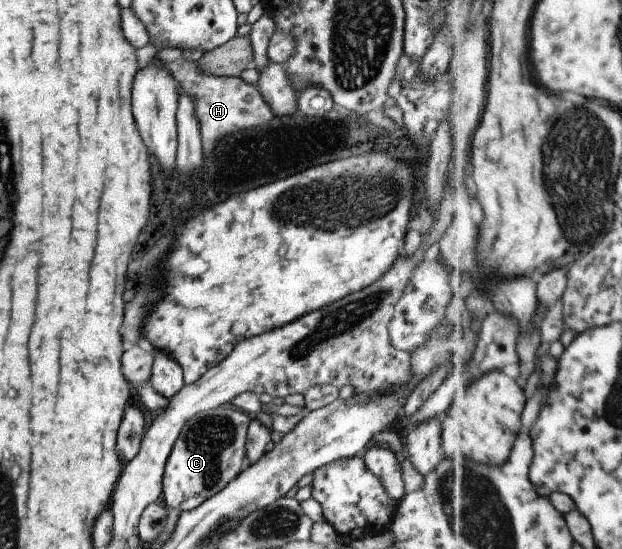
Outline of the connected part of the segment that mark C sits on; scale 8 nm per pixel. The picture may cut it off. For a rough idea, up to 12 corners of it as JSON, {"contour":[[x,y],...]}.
{"contour":[[249,415],[187,420],[164,466],[163,505],[193,510],[249,467]]}

